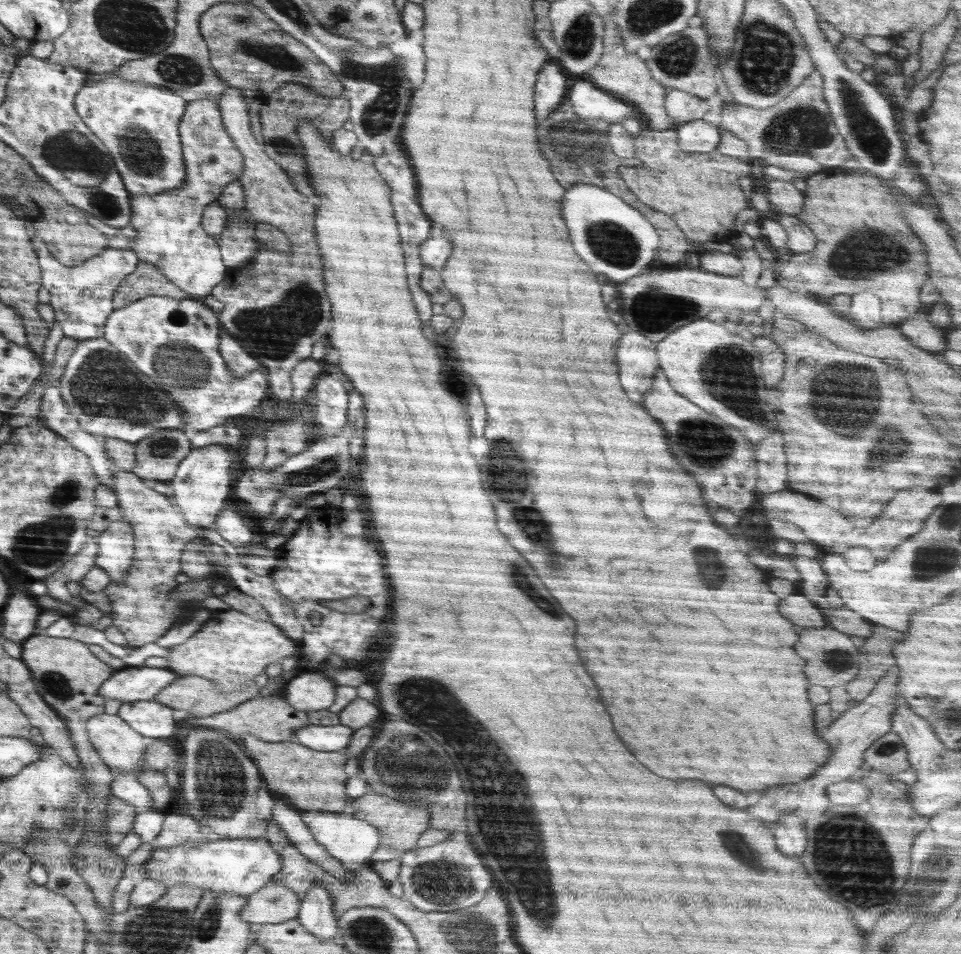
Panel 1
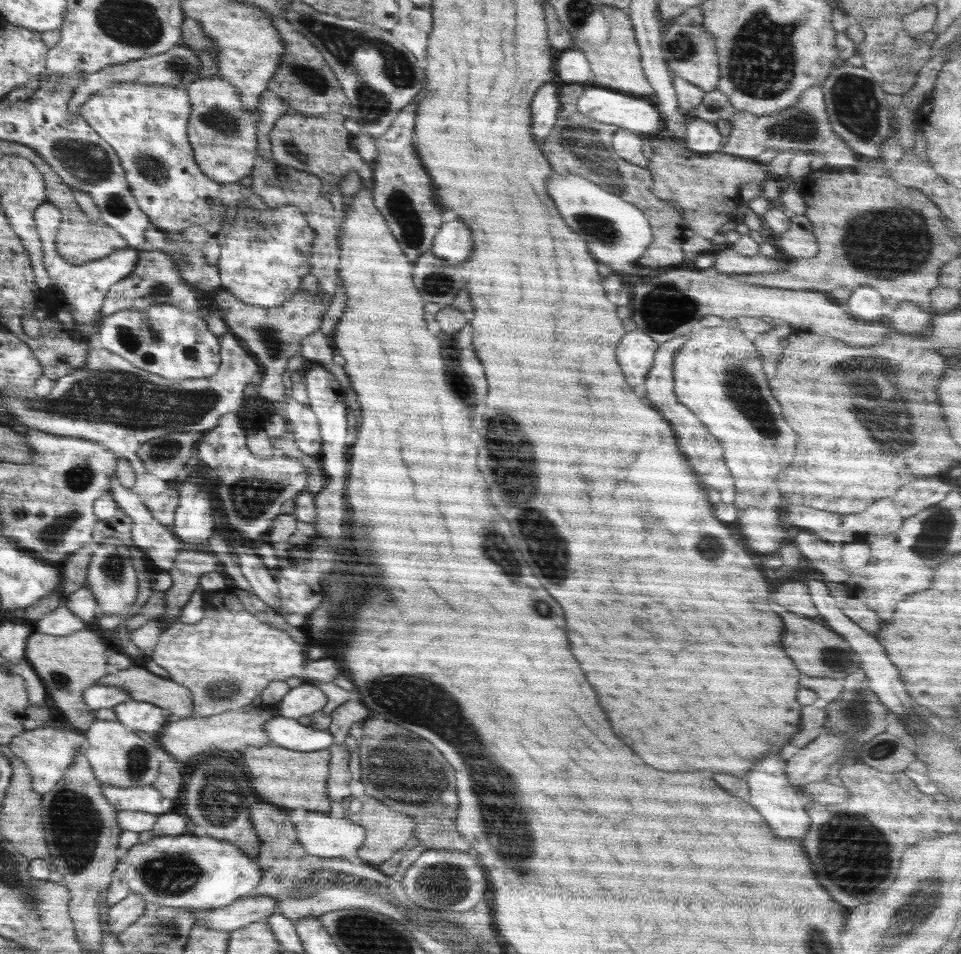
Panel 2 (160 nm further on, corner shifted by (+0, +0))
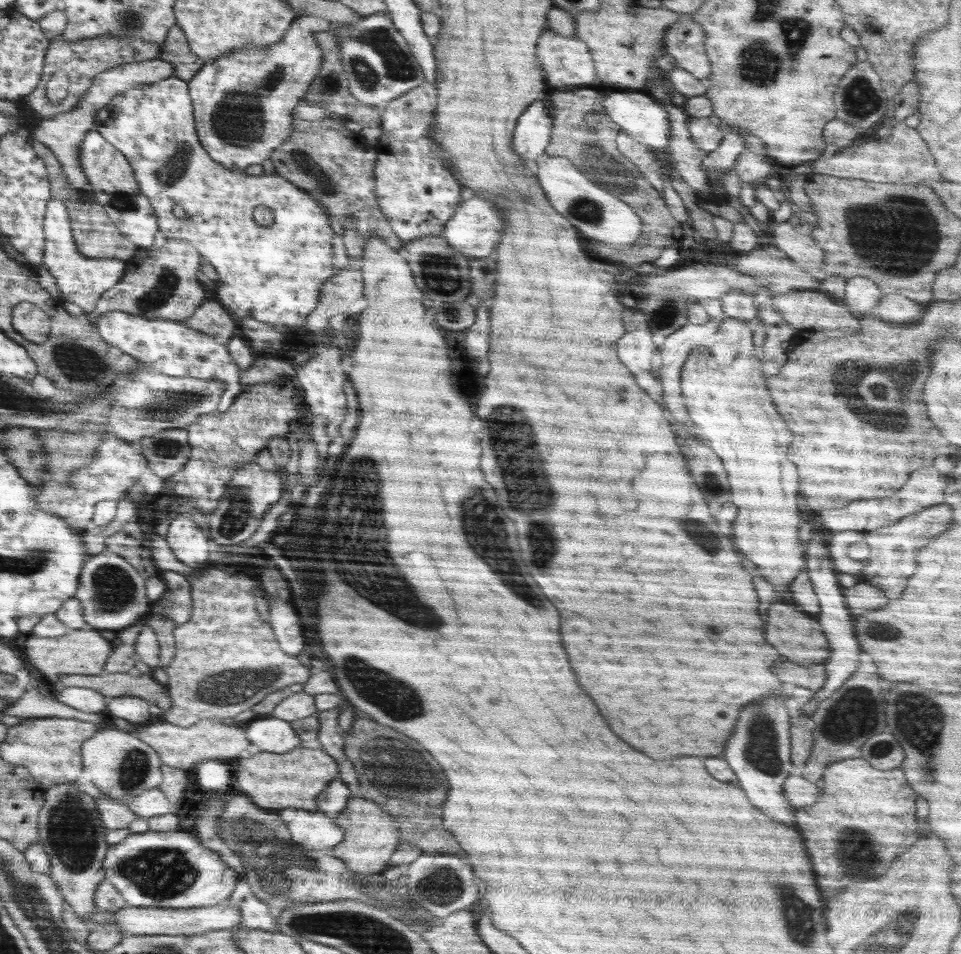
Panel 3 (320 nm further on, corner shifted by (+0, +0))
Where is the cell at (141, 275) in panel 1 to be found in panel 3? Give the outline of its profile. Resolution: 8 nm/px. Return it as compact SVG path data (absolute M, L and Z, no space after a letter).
M169 239L161 247L139 247L134 257L126 261L124 277L116 285L102 293L96 308L87 313L88 320L96 329L97 318L110 311L143 315L144 318L165 318L183 321L206 299L197 274L200 268L200 254L190 250L183 240Z

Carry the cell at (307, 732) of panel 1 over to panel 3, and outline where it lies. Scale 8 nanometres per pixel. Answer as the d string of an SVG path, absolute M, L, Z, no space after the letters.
M261 716L251 720L245 733L252 749L240 752L240 758L249 758L252 750L282 754L300 746L300 739L292 725L272 716Z

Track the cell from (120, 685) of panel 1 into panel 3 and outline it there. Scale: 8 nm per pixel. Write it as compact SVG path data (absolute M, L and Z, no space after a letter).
M75 686L57 689L54 697L58 702L82 710L82 712L105 713L109 697L92 690L91 688L78 688Z

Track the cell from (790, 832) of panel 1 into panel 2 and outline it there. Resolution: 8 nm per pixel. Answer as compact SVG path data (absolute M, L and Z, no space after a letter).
M766 754L748 774L746 774L746 782L750 788L750 796L748 796L748 804L754 806L760 816L772 826L774 834L786 840L796 840L800 838L806 830L808 830L808 814L806 814L806 804L803 798L788 780L787 774L784 772L785 766L782 754Z

